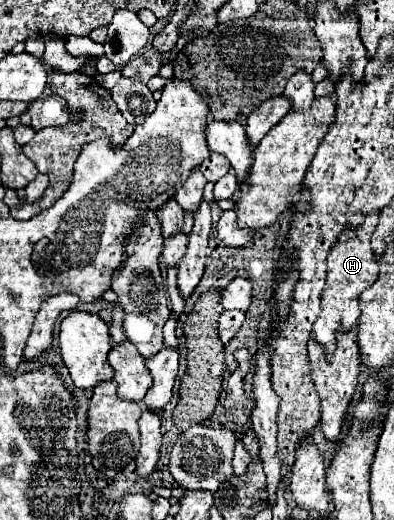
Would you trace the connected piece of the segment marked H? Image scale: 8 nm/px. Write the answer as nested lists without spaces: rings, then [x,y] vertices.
[[[378,210],[368,214],[364,222],[356,228],[344,228],[344,232],[338,236],[338,242],[332,246],[326,264],[328,264],[328,278],[326,278],[326,288],[322,292],[322,312],[318,320],[314,322],[314,338],[318,344],[324,346],[326,356],[330,358],[334,346],[336,346],[336,334],[340,328],[352,330],[360,318],[360,294],[372,286],[378,280],[378,258],[370,248],[370,236],[378,224]]]

